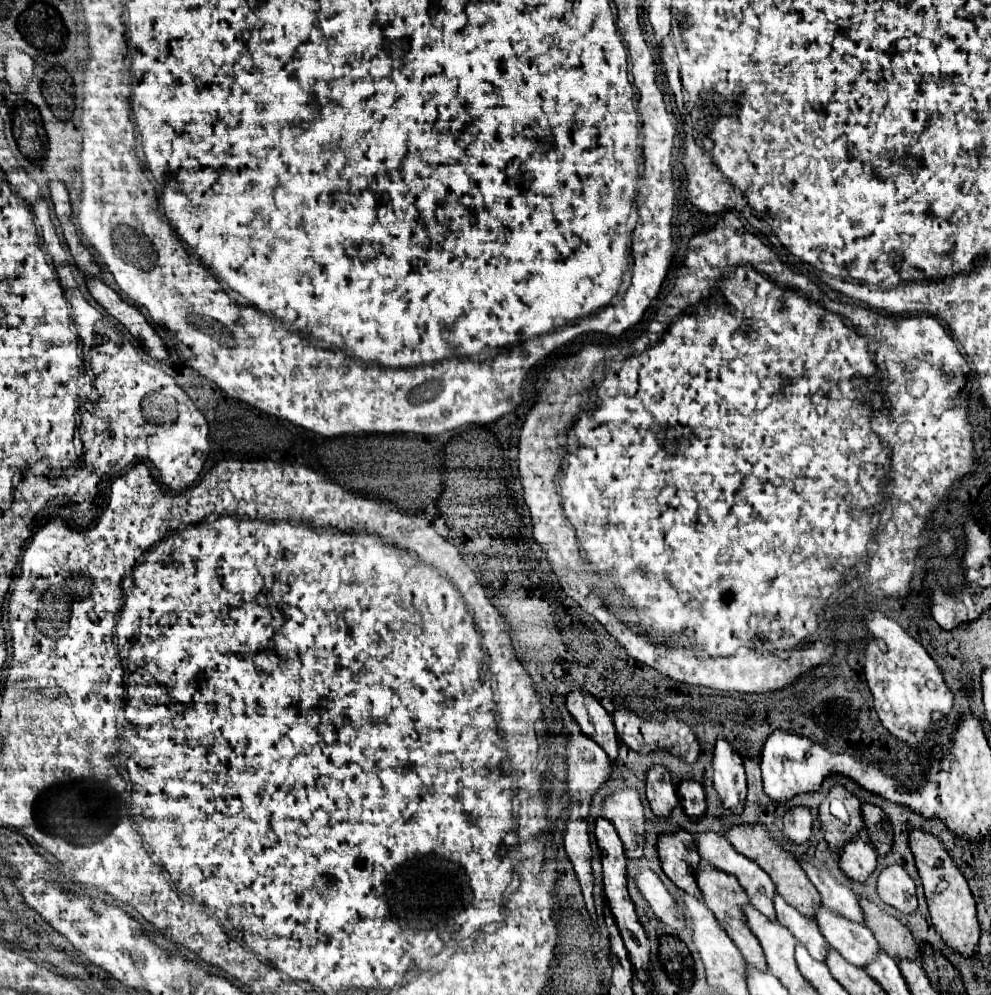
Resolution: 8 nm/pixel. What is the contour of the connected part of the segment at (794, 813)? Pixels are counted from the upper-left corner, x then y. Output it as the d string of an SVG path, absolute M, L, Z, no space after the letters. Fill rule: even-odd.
M794 808L784 814L784 836L794 844L804 844L812 834L812 816L806 808Z

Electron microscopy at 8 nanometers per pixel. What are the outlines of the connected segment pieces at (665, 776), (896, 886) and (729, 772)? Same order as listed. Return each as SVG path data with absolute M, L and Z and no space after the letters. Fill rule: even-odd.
M658 766L648 772L646 778L646 794L648 794L648 804L656 816L668 818L678 802L674 784L670 780L670 774Z
M890 866L880 874L878 896L884 904L894 906L902 914L914 914L918 908L914 880L902 866Z
M718 738L712 766L714 766L714 790L718 792L722 806L734 814L742 814L748 792L742 756L730 748L728 740Z

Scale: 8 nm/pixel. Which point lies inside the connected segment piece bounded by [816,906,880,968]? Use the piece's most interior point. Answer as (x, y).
(856, 943)

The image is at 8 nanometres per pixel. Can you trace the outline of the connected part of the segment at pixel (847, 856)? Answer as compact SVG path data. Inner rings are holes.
M862 830L858 840L852 840L850 844L846 844L846 848L842 848L842 852L840 852L840 870L852 882L866 882L870 878L870 874L874 872L874 868L876 868L876 860L878 860L876 850L868 842L866 832Z

